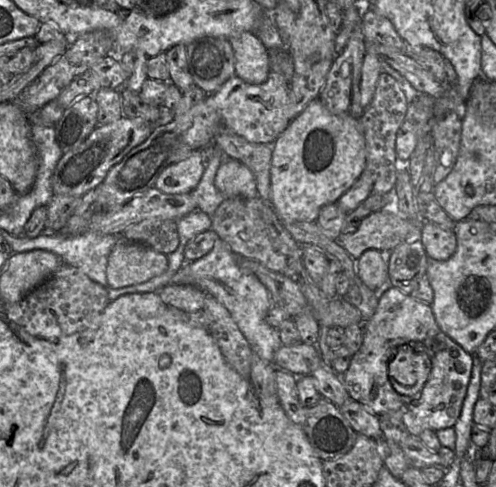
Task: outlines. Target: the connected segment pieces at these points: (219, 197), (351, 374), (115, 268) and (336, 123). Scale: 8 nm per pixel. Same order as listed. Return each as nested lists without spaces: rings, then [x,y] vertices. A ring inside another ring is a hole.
[[[223,152],[216,153],[206,166],[197,187],[191,192],[197,209],[205,212],[211,218],[218,206],[227,198],[216,188],[214,183],[217,170],[225,158],[227,157]]]
[[[387,284],[379,294],[379,301],[375,313],[362,324],[363,343],[360,349],[351,357],[348,369],[341,375],[343,384],[349,397],[361,403],[365,408],[377,416],[388,411],[400,411],[402,420],[410,435],[419,436],[424,430],[438,431],[453,427],[457,422],[473,367],[473,354],[465,351],[459,344],[447,336],[437,325],[431,305],[405,294],[396,287]],[[410,342],[420,342],[427,348],[431,359],[431,370],[423,388],[413,396],[398,394],[388,378],[388,364],[397,353],[397,347]]]
[[[121,239],[109,255],[106,278],[110,287],[121,288],[155,278],[165,272],[167,266],[166,254]]]
[[[319,98],[310,101],[276,138],[270,163],[271,206],[282,222],[315,221],[320,209],[336,203],[363,173],[366,147],[360,119],[350,114],[333,114]]]

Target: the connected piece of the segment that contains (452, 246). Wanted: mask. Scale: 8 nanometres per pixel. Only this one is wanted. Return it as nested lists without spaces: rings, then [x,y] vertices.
[[[431,222],[421,224],[420,238],[427,256],[434,260],[445,261],[456,250],[455,231],[443,229]]]

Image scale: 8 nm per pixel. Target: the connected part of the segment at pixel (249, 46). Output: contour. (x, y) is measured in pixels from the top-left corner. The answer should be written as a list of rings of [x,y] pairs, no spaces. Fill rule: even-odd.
[[[243,32],[229,43],[235,57],[235,75],[249,84],[264,83],[270,72],[270,54],[262,41],[251,32]]]

